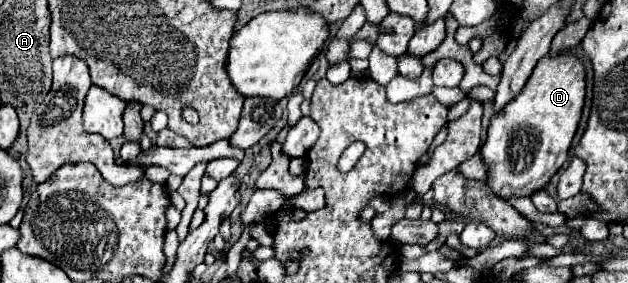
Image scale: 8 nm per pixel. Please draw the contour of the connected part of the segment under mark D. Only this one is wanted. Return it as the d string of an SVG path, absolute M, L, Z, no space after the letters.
M572 54L544 56L538 60L522 92L496 112L488 126L482 156L488 166L488 186L508 200L530 196L544 188L568 158L586 94L586 68Z

